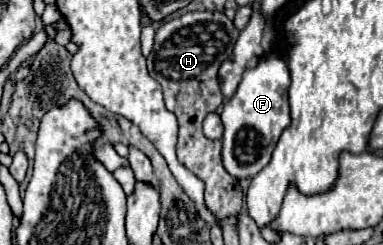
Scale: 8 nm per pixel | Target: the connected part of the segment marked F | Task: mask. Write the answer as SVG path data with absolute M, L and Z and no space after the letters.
M272 52L264 56L258 66L244 72L236 94L224 104L224 110L220 114L224 124L222 162L234 178L252 178L270 162L280 134L290 124L288 86L290 74L286 60L280 52Z

